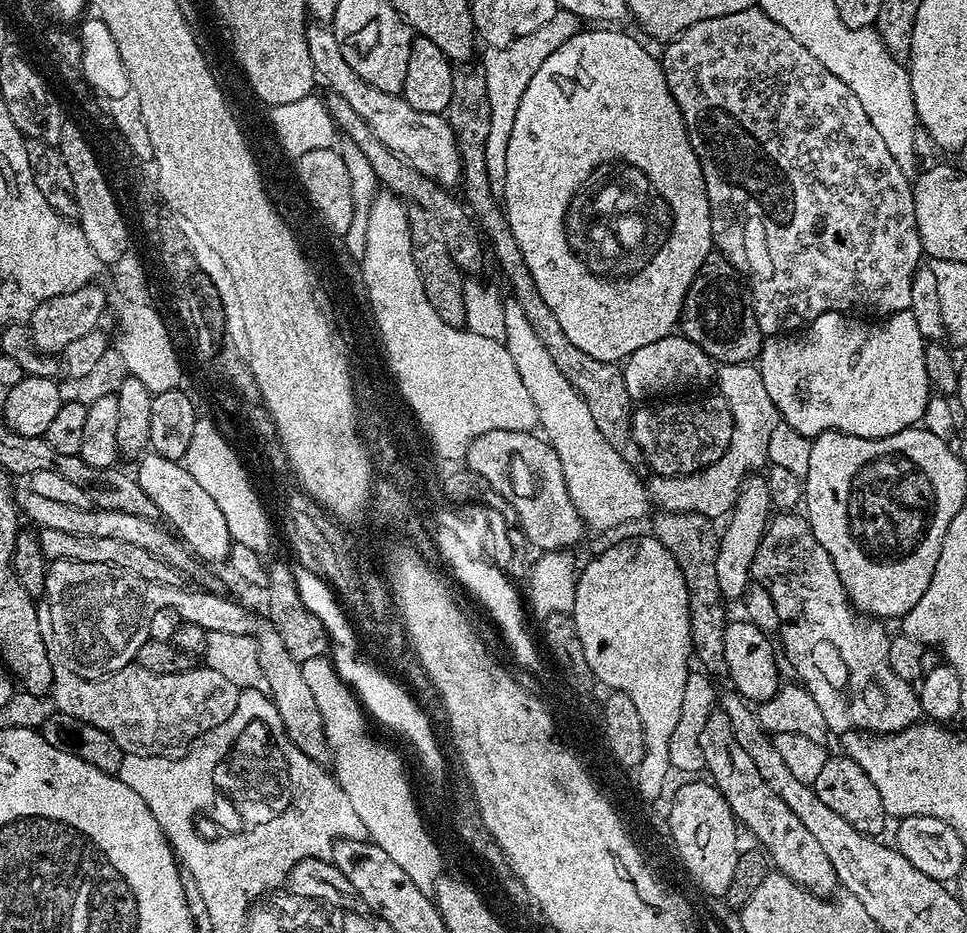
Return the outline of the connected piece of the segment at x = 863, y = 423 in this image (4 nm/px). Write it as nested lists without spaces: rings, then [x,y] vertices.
[[[909,311],[886,316],[875,322],[868,318],[857,318],[852,314],[827,312],[811,320],[807,326],[799,329],[795,334],[767,337],[760,346],[758,367],[762,374],[762,382],[766,385],[766,394],[770,394],[770,402],[774,402],[774,406],[780,412],[781,421],[794,426],[794,430],[798,430],[798,434],[815,438],[822,435],[823,432],[845,432],[858,438],[877,440],[878,438],[886,438],[890,434],[898,434],[904,428],[916,428],[923,421],[930,395],[930,385],[926,374],[926,358],[924,357],[925,343],[923,334],[918,330],[918,322],[914,322],[914,314]]]

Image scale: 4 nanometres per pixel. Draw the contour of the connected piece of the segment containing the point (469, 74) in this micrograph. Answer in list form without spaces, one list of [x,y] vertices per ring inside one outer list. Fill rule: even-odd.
[[[479,67],[468,68],[465,72],[462,72],[462,70],[456,72],[454,94],[450,94],[450,106],[446,115],[450,130],[454,130],[454,138],[456,139],[458,154],[460,155],[459,187],[461,189],[464,188],[464,196],[462,195],[463,203],[466,205],[473,221],[478,225],[479,231],[486,237],[486,240],[486,235],[488,235],[488,240],[492,243],[492,252],[496,255],[496,260],[500,263],[500,268],[504,271],[504,276],[508,279],[509,286],[512,287],[510,296],[517,299],[519,305],[522,306],[527,321],[533,326],[535,333],[538,334],[538,338],[542,340],[543,346],[546,346],[550,352],[550,356],[553,358],[555,365],[558,366],[558,370],[565,375],[566,381],[585,400],[586,406],[590,408],[590,418],[594,418],[594,423],[598,426],[599,433],[602,434],[603,438],[606,438],[606,442],[622,456],[625,462],[633,466],[639,465],[642,460],[640,448],[632,440],[634,401],[627,394],[626,383],[623,382],[621,369],[616,364],[598,362],[598,358],[590,358],[588,354],[582,354],[578,350],[578,346],[574,346],[574,342],[570,342],[570,338],[566,338],[566,334],[562,334],[562,326],[558,326],[558,320],[554,318],[554,314],[550,314],[550,308],[546,306],[546,302],[542,302],[542,294],[538,294],[538,290],[534,286],[534,278],[522,258],[522,250],[518,250],[518,242],[514,242],[514,234],[510,234],[508,219],[504,216],[504,209],[501,201],[498,199],[497,189],[490,186],[490,174],[486,170],[486,137],[490,134],[490,102],[486,98],[486,78]]]

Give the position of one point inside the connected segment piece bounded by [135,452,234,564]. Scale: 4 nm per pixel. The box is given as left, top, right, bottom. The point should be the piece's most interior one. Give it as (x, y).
(192, 513)

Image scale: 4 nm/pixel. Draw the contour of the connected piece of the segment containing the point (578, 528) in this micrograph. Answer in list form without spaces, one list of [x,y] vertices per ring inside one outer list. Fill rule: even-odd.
[[[492,430],[470,442],[466,463],[469,472],[482,477],[516,511],[519,527],[534,546],[556,552],[568,550],[586,532],[568,493],[558,454],[543,435],[535,431]]]

